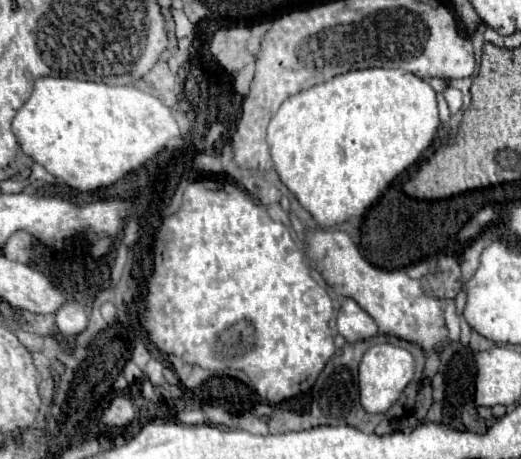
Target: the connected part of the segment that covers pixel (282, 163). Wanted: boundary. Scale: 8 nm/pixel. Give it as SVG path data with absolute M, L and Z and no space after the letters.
M362 69L362 71L348 71L344 75L336 75L326 83L314 85L314 87L300 91L298 95L292 95L290 99L286 99L268 125L266 141L268 141L274 169L280 177L280 181L288 187L288 191L298 199L298 203L314 217L314 221L320 227L334 227L334 225L348 221L350 217L360 217L384 193L384 189L390 185L390 181L422 155L422 151L432 143L438 127L440 127L440 119L438 119L436 91L424 79L418 79L416 75L402 71L402 69Z

